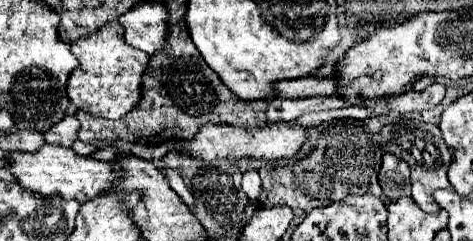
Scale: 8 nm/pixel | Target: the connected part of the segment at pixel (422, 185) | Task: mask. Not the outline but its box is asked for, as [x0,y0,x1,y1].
[382,119,454,213]

